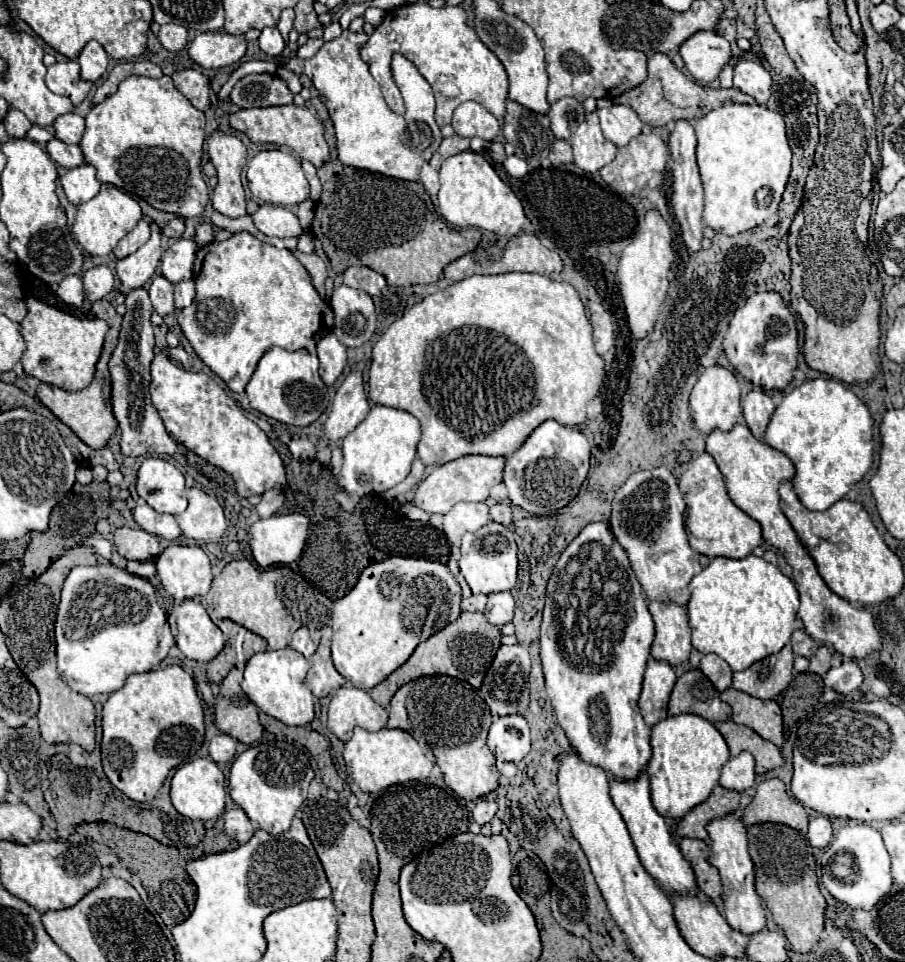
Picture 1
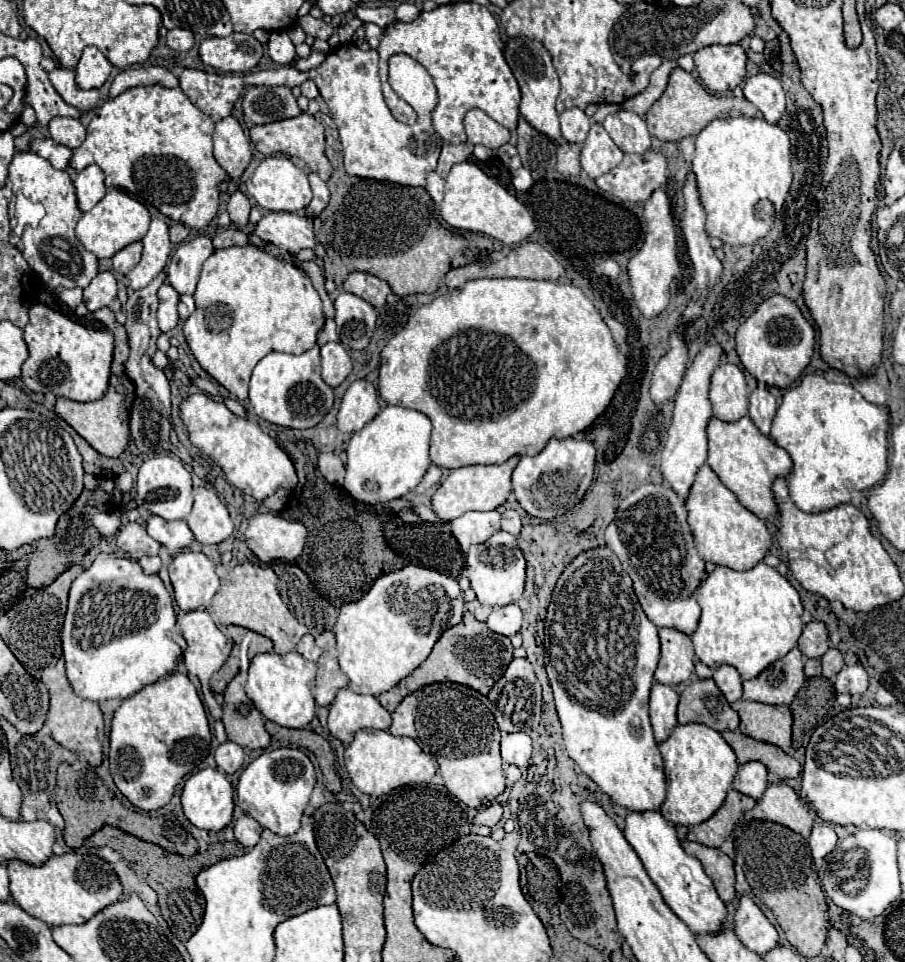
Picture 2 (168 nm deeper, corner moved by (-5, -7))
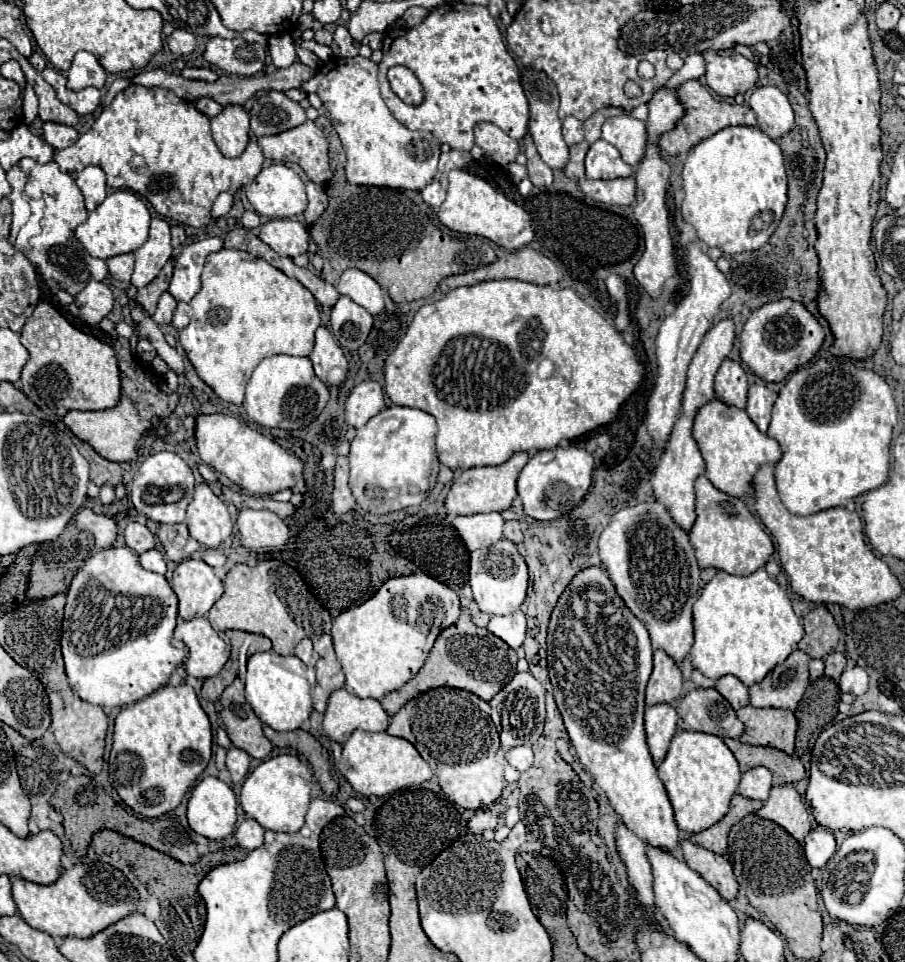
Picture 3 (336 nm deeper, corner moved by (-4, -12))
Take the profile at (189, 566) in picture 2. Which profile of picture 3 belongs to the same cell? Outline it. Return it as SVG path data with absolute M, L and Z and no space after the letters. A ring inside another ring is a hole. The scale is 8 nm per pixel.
M182 560L170 580L180 600L180 616L192 620L208 614L214 602L222 596L222 580L204 560Z

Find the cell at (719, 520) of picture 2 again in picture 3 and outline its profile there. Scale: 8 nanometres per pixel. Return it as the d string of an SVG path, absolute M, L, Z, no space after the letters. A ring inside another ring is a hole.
M706 476L696 478L696 522L690 530L690 544L696 552L700 568L718 568L728 574L748 576L764 568L774 554L774 542L762 528L756 516L748 510L746 502L712 486Z

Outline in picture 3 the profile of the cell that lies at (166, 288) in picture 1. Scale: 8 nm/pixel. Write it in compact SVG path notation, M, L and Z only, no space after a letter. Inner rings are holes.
M164 292L158 300L158 306L156 306L156 312L152 318L156 320L156 324L170 324L174 308L176 308L176 300L168 292Z

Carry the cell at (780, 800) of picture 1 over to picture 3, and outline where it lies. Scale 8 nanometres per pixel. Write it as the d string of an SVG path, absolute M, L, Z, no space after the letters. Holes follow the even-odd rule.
M792 784L772 788L770 798L762 804L762 808L756 814L760 818L780 824L798 842L804 842L804 836L812 830L810 808L808 804L804 804L804 800L800 798L800 794Z

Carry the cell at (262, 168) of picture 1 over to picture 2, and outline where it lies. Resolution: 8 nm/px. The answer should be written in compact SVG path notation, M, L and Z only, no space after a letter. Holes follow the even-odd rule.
M265 157L259 167L253 171L251 177L253 189L249 191L249 195L257 201L259 207L267 209L267 211L301 211L311 203L311 187L307 181L307 175L293 165L293 161L289 157Z

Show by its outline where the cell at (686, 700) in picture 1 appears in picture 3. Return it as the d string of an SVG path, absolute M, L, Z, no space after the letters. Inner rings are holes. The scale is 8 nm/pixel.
M714 688L688 692L678 706L678 716L682 730L698 730L720 738L740 738L744 732L744 724L736 718L734 708Z

